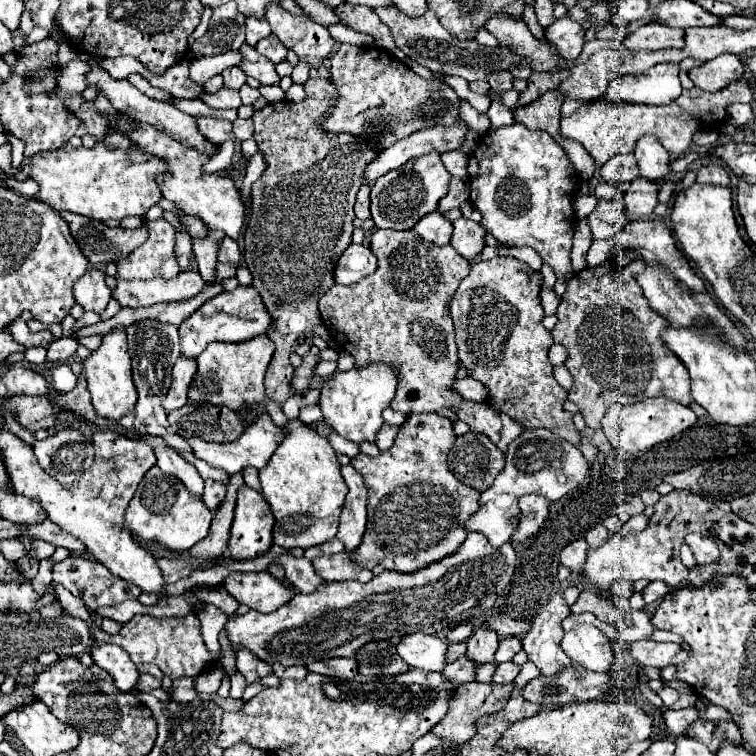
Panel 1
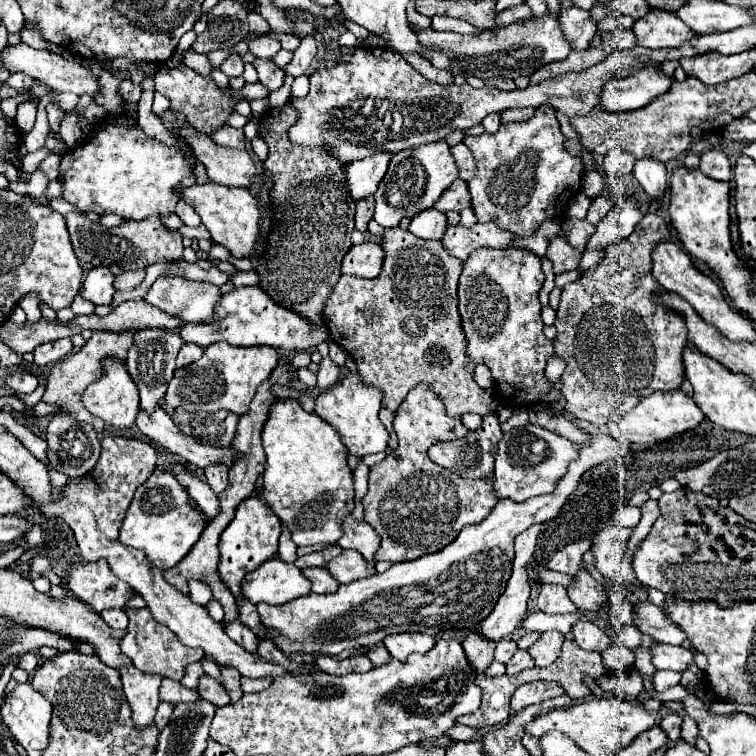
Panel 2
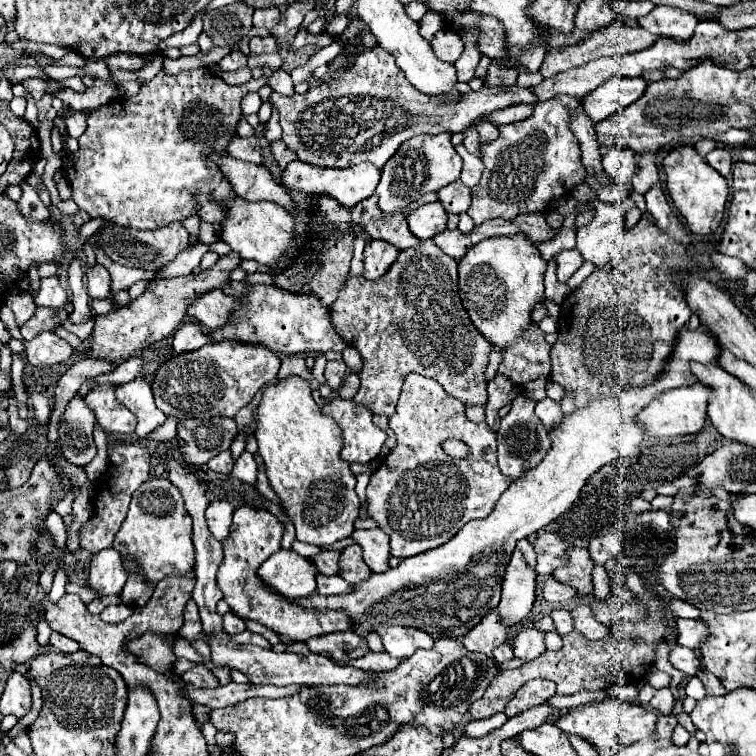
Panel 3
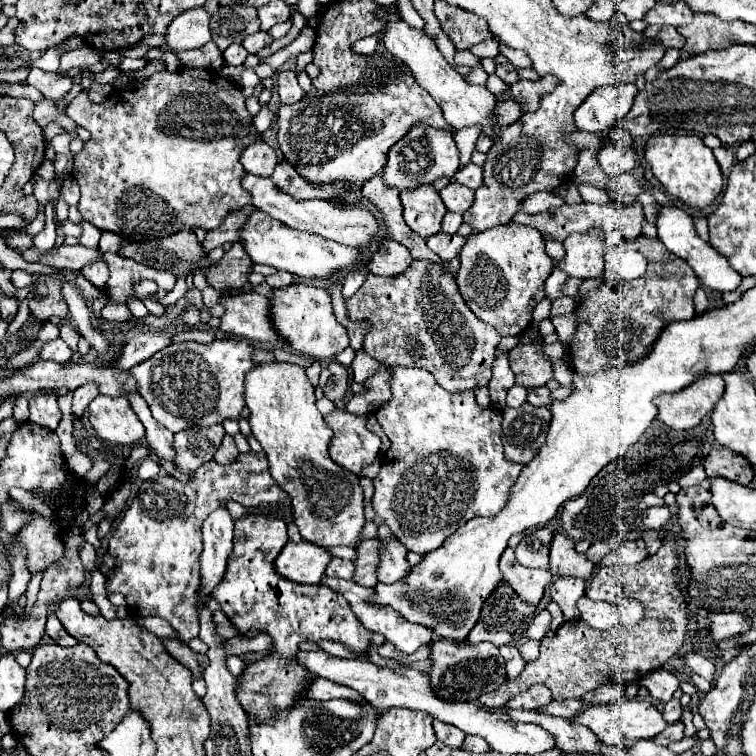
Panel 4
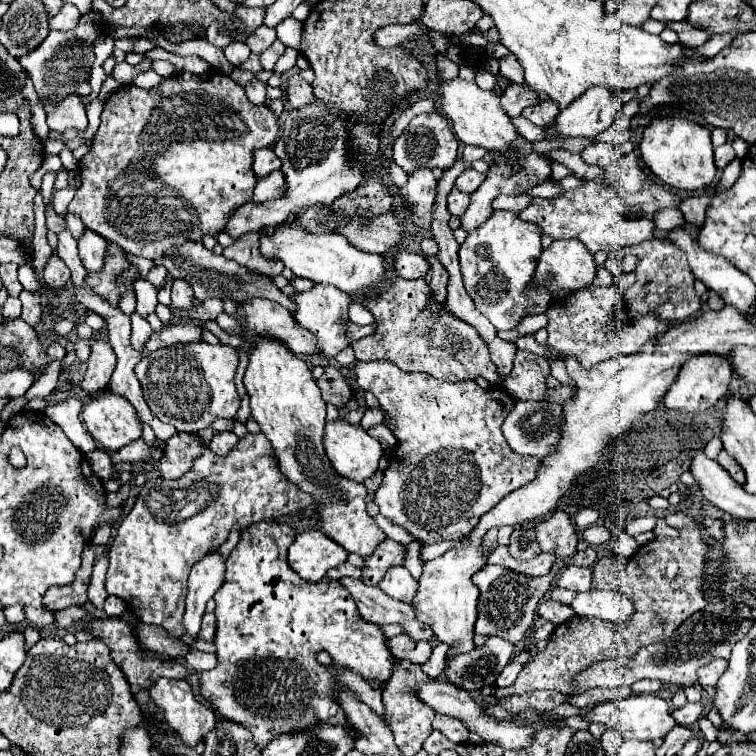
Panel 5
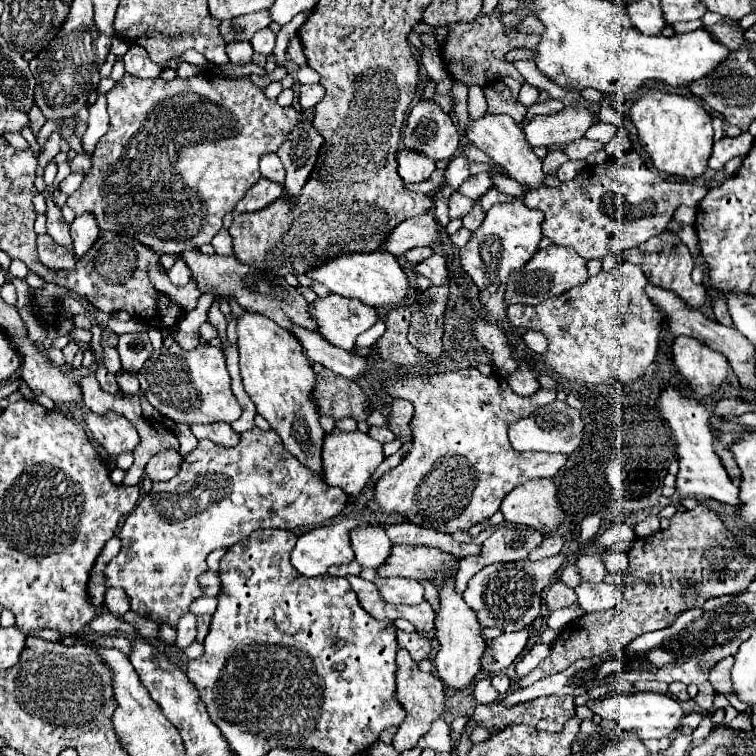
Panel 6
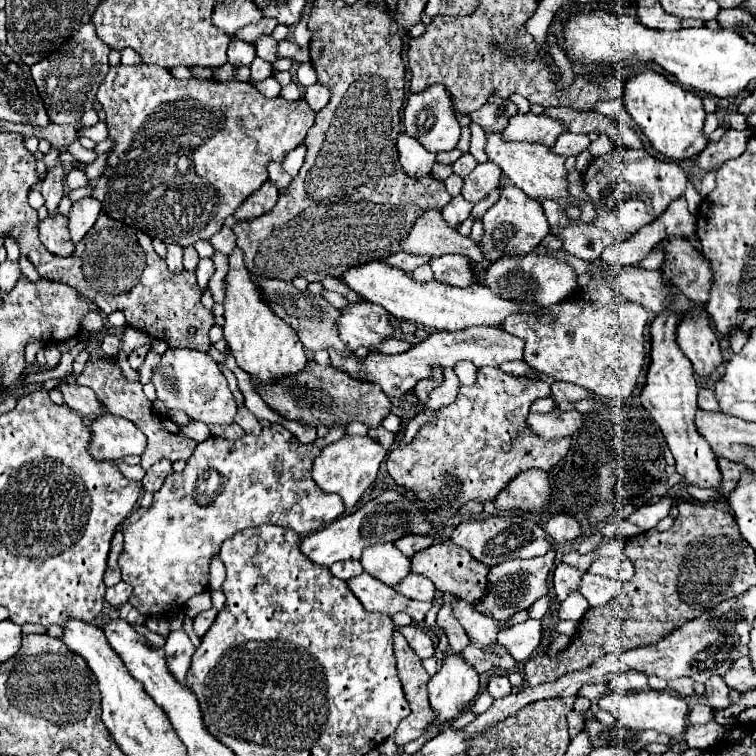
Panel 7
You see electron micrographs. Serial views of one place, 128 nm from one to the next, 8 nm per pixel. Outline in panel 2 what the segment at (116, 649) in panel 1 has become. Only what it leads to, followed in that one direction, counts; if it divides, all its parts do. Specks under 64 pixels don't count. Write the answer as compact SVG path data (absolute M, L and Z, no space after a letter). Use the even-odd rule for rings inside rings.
M134 666L120 668L120 680L124 686L124 694L128 704L132 706L132 720L138 728L144 728L154 722L154 712L158 708L158 688L162 676L140 672Z

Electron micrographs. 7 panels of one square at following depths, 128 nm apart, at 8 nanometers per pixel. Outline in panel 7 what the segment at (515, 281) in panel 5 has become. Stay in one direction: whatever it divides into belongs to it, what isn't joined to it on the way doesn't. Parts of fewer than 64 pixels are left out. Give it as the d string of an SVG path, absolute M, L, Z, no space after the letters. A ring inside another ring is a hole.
M512 184L502 188L500 200L482 216L482 224L484 224L484 236L478 244L486 260L492 264L512 252L518 256L532 252L542 242L542 238L550 232L550 226L548 226L548 220L546 220L546 214L540 202L532 200L530 196L526 196L520 188Z

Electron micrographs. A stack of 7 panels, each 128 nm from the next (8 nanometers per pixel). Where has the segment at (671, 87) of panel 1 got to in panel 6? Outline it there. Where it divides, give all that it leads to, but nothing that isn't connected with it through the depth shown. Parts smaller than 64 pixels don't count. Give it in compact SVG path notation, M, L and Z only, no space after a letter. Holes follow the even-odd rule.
M564 106L562 112L552 116L536 116L524 126L524 136L530 146L568 144L582 138L590 126L598 122L598 116L582 106Z

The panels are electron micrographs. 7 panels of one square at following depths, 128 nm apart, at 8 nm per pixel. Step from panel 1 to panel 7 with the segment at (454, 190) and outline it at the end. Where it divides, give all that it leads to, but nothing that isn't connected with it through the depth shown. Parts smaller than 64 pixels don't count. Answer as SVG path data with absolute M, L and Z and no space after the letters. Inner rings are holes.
M456 196L456 198L452 198L452 200L446 204L446 208L442 210L442 216L444 216L444 220L446 220L452 228L456 228L460 222L464 222L464 220L470 216L472 206L474 206L472 202L464 200L462 196Z

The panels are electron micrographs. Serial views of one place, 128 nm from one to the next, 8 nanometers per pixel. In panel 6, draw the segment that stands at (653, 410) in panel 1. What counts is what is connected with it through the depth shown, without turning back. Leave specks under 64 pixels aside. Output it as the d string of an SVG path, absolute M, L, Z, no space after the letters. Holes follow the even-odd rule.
M688 336L676 338L672 358L682 382L698 396L712 396L728 376L728 360Z

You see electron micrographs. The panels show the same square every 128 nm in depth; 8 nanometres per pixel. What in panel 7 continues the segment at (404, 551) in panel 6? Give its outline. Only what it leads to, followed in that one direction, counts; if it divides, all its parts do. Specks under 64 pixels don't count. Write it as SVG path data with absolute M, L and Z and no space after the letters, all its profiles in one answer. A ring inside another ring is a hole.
M444 538L442 542L416 552L410 558L410 572L430 578L432 584L436 586L436 590L458 594L462 600L474 604L476 600L480 600L480 596L484 596L484 580L488 574L488 566L476 564L472 560L472 556L468 556L468 552L464 552L464 548L452 544L450 538Z

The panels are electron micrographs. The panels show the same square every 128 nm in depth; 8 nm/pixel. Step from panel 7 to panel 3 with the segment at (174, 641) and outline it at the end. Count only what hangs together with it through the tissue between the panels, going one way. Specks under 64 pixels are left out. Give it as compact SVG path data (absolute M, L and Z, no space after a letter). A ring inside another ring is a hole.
M212 500L206 508L208 526L210 526L212 534L216 536L216 540L220 540L220 542L224 542L228 538L230 524L232 524L232 512L234 512L234 506L226 500Z

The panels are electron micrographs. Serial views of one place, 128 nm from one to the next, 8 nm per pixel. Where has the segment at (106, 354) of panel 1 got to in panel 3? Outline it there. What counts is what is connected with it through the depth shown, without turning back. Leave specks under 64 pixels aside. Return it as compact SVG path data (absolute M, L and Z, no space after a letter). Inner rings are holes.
M102 384L94 388L86 400L88 408L94 412L96 422L104 432L110 434L132 434L136 428L136 416L116 400L114 384Z

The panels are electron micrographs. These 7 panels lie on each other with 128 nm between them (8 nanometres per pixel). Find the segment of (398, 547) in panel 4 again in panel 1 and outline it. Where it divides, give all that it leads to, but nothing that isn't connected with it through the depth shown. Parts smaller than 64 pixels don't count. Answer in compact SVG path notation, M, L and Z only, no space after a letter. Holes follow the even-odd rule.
M342 466L342 474L348 486L346 504L340 514L340 526L336 538L346 544L346 550L352 552L358 548L364 528L366 528L366 506L368 506L368 490L360 472L352 466Z

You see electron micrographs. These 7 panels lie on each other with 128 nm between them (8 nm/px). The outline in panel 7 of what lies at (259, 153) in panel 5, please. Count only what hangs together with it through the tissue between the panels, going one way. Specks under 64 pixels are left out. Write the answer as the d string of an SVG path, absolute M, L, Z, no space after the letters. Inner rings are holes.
M278 162L266 164L266 170L268 170L268 178L276 184L278 190L284 190L284 186L288 186L290 180L292 180L292 176L288 176L288 174L282 170L282 166L280 166Z

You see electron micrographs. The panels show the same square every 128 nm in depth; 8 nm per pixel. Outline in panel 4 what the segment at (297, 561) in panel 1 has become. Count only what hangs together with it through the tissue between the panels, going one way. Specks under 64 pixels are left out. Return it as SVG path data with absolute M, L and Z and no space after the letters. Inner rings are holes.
M322 576L322 584L328 586L330 590L342 594L348 600L348 604L352 606L352 612L354 612L356 618L364 624L364 628L368 628L370 632L380 632L400 652L416 652L420 646L424 646L432 640L432 630L430 628L412 624L412 622L404 620L402 616L396 616L396 612L392 612L390 608L376 608L376 604L372 604L372 600L368 600L368 596L372 596L372 588L364 588L364 586L360 586L352 580L340 580L340 578L328 578L328 576Z

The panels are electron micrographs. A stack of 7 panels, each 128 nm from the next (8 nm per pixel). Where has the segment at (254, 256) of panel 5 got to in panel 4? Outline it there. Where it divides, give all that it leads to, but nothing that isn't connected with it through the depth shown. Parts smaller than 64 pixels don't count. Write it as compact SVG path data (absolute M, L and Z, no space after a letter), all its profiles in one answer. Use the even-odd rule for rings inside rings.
M232 244L232 248L216 262L216 266L206 270L206 282L210 288L228 294L232 290L240 290L250 274L252 262L244 256L244 248L240 244Z

